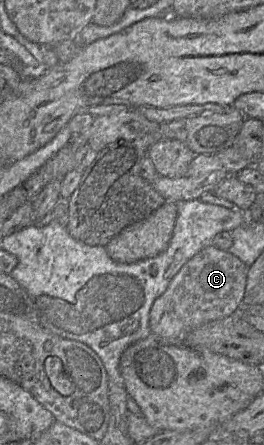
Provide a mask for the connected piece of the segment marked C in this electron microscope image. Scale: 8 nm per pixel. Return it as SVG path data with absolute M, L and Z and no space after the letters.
M214 245L205 247L182 266L165 292L153 302L149 315L151 333L166 339L179 339L210 321L238 312L246 280L247 266L238 257Z

